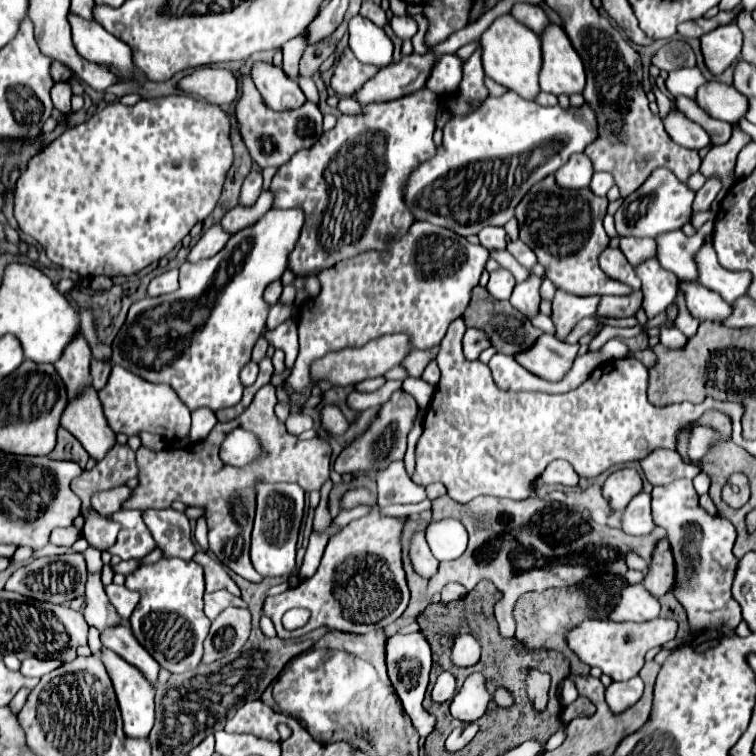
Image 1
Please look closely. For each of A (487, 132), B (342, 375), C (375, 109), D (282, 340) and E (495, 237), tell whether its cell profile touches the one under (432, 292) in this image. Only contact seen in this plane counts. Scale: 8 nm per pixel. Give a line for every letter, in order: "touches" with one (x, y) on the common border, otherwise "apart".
A: touches (442, 226)
B: touches (356, 347)
C: touches (366, 250)
D: touches (298, 344)
E: touches (484, 246)

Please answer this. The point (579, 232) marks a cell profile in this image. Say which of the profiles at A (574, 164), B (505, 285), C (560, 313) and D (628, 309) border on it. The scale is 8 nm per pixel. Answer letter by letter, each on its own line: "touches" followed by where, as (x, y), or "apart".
A: touches (565, 186)
B: apart
C: touches (579, 294)
D: touches (616, 295)

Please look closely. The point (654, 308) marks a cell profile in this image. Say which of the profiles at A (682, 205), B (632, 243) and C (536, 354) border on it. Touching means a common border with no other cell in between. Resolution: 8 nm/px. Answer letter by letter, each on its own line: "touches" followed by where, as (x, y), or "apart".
A: apart
B: touches (644, 259)
C: apart

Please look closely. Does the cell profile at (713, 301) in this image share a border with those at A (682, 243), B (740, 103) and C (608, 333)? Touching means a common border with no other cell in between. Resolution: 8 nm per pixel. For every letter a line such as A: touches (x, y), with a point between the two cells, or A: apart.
A: touches (688, 279)
B: apart
C: apart

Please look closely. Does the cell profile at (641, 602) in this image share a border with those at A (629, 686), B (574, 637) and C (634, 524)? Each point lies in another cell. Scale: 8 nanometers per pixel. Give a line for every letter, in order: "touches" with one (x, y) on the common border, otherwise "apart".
A: apart
B: touches (633, 620)
C: apart

